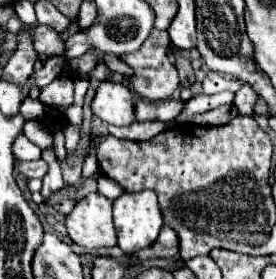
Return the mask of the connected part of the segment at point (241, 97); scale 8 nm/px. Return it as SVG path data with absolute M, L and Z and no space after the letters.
M242 84L242 86L240 86L240 90L236 92L234 104L238 106L238 110L240 110L240 114L242 114L242 116L244 116L244 114L252 116L252 114L254 114L256 100L258 100L258 96L256 96L256 92L250 88L250 84Z

